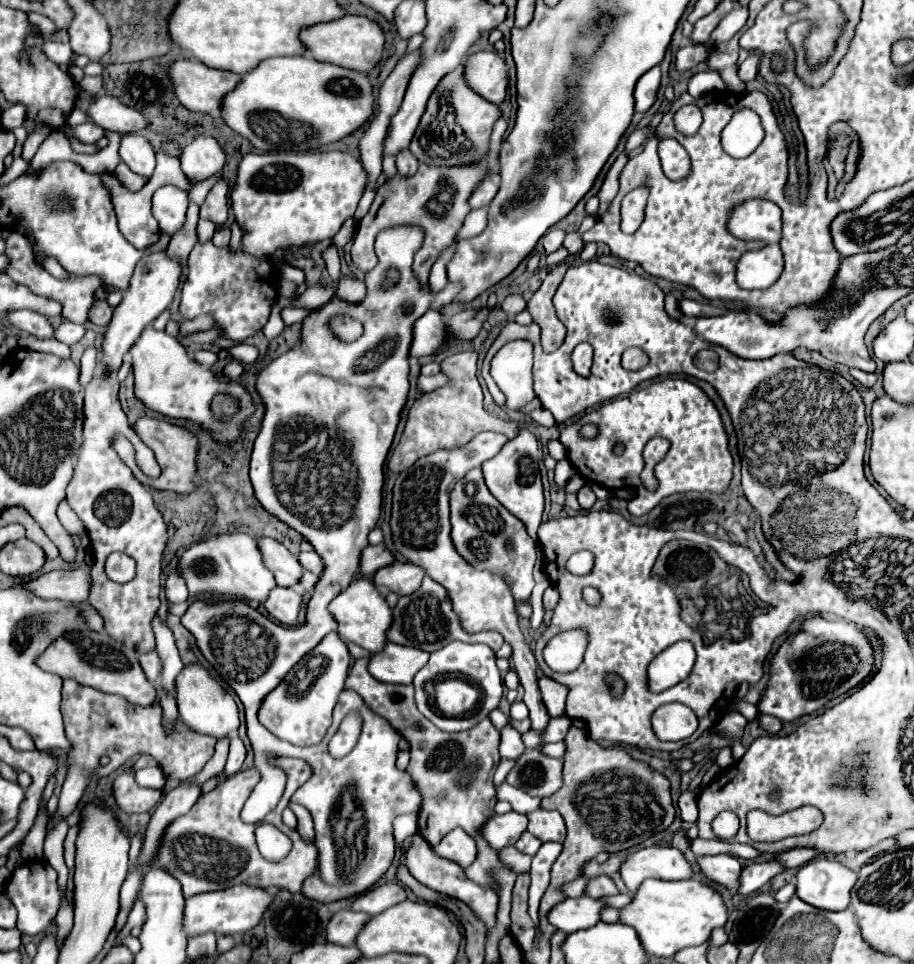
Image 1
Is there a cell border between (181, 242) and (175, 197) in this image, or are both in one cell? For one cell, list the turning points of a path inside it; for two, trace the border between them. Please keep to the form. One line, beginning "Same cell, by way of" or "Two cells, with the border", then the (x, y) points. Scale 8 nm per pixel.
Two cells, with the border (171, 236), (174, 236), (180, 230), (180, 227), (183, 227), (184, 221), (186, 220), (187, 208), (189, 207), (190, 201)

